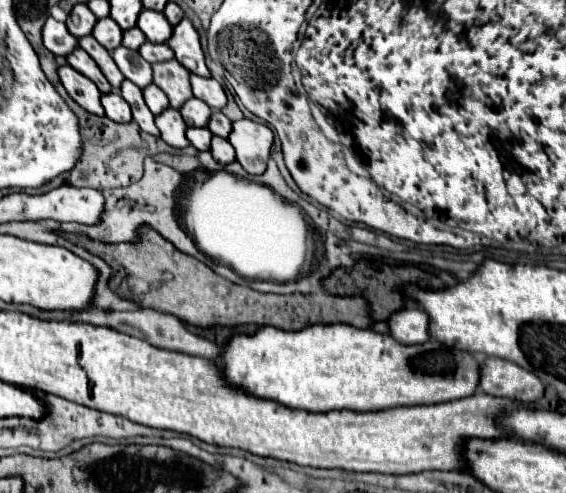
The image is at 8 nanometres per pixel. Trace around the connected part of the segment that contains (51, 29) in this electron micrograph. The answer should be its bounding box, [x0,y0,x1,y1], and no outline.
[42,18,78,56]

